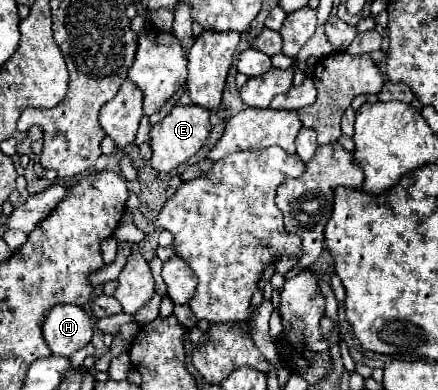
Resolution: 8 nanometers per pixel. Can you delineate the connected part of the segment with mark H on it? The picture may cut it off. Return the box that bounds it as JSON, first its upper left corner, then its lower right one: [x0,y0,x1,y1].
[42,304,92,358]

